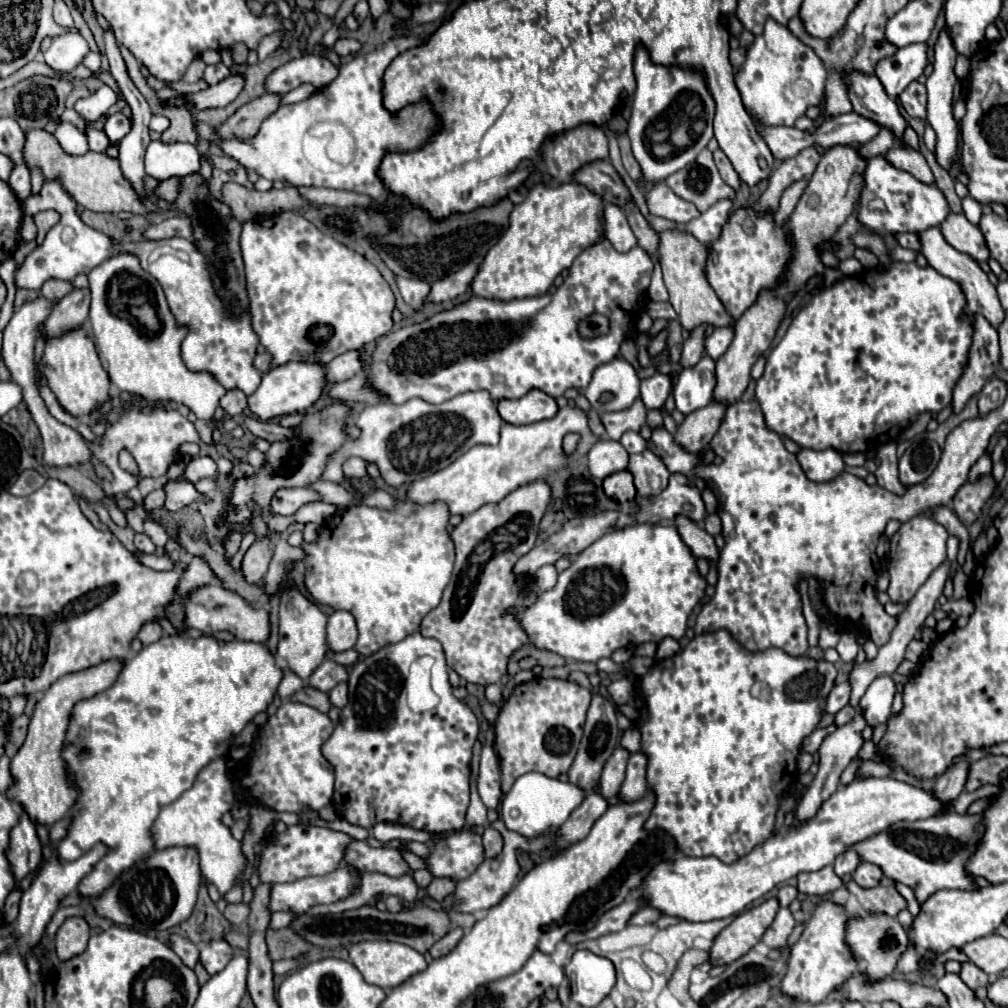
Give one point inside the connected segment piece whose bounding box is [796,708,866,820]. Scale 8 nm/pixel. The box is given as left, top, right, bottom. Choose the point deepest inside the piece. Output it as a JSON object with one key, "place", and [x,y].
{"place":[839,747]}

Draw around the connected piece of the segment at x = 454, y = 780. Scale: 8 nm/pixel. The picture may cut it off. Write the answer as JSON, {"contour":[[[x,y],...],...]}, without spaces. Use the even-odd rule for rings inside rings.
{"contour":[[[420,632],[408,634],[400,642],[388,644],[356,662],[348,678],[348,688],[350,702],[342,710],[332,736],[322,746],[326,760],[334,766],[336,788],[332,804],[336,806],[340,818],[362,828],[372,828],[376,822],[394,822],[408,824],[412,828],[428,828],[430,834],[462,830],[470,804],[470,760],[478,732],[474,712],[452,694],[442,644],[434,638],[422,636]],[[426,654],[436,658],[440,704],[430,712],[416,714],[406,704],[406,678],[410,664],[418,656]]]}

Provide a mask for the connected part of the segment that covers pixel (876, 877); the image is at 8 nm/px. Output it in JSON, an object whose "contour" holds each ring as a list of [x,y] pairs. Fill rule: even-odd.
{"contour":[[[862,862],[856,872],[852,874],[854,882],[862,888],[874,888],[880,884],[882,880],[882,870],[876,866],[876,864],[868,864],[868,862]]]}

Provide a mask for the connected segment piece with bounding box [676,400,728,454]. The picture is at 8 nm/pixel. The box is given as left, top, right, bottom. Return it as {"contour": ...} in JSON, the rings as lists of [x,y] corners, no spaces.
{"contour":[[[712,400],[708,406],[698,408],[696,412],[688,414],[684,422],[678,426],[676,432],[676,442],[682,444],[690,452],[702,452],[708,448],[712,436],[718,432],[722,418],[726,414],[728,404]]]}

